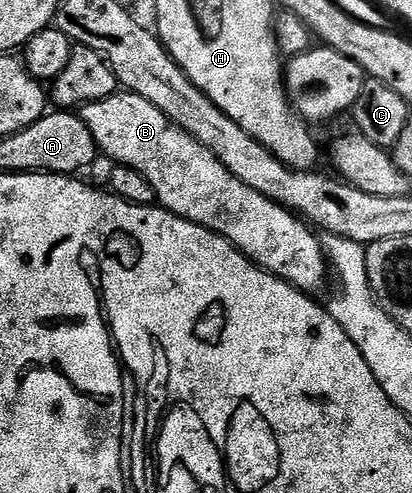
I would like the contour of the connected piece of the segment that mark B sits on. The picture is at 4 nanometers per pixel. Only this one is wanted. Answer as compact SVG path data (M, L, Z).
M120 90L115 96L85 104L79 109L78 115L82 122L86 122L97 149L103 155L108 156L115 164L138 170L138 174L142 174L142 178L146 178L146 182L154 186L159 207L226 238L247 260L269 272L271 276L292 284L300 292L316 294L323 286L324 279L327 276L329 279L330 265L324 257L321 237L305 221L270 198L258 194L258 190L250 190L250 186L238 182L238 178L234 178L234 174L230 174L230 170L226 170L226 166L222 166L222 162L218 162L218 158L214 158L214 154L206 150L206 146L202 146L190 134L186 134L186 130L170 122L170 118L166 118L166 114L158 110L158 106L150 106L146 98Z

